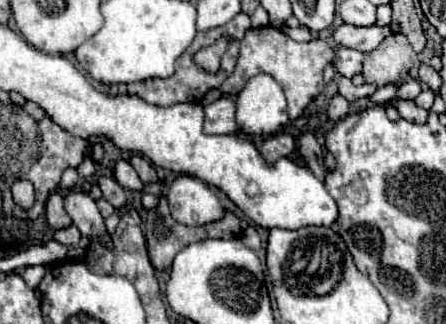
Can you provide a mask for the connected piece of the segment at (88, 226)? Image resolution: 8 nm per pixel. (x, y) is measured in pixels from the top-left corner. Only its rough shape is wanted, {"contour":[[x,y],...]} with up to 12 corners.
{"contour":[[70,190],[64,208],[82,236],[110,246],[104,218],[88,194]]}

